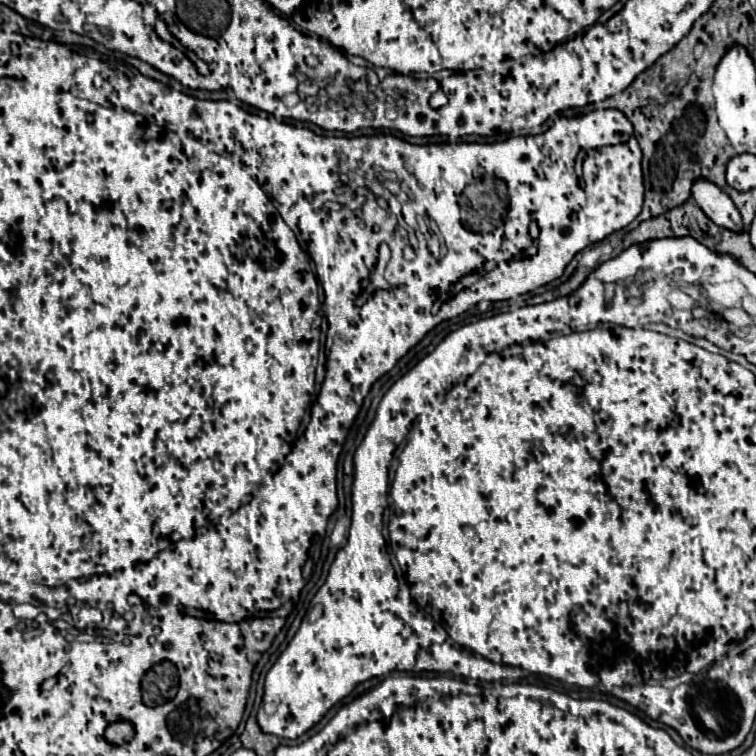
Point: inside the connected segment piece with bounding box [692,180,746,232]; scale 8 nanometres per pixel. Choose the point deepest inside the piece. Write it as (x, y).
(716, 205)

